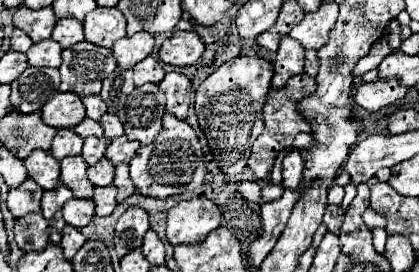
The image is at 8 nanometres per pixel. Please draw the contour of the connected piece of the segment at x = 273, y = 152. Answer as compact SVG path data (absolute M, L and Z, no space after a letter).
M300 73L300 75L294 75L292 79L288 79L288 83L282 87L282 89L270 89L268 91L268 99L264 103L264 131L260 133L260 137L254 141L252 145L252 155L248 159L248 167L254 171L254 175L258 179L264 179L270 175L270 169L274 165L274 159L276 155L282 151L282 149L288 149L292 147L292 141L294 137L300 133L300 131L310 131L310 123L296 111L296 103L300 99L304 99L306 95L312 95L316 91L316 83L314 83L314 77L306 75L306 73Z

